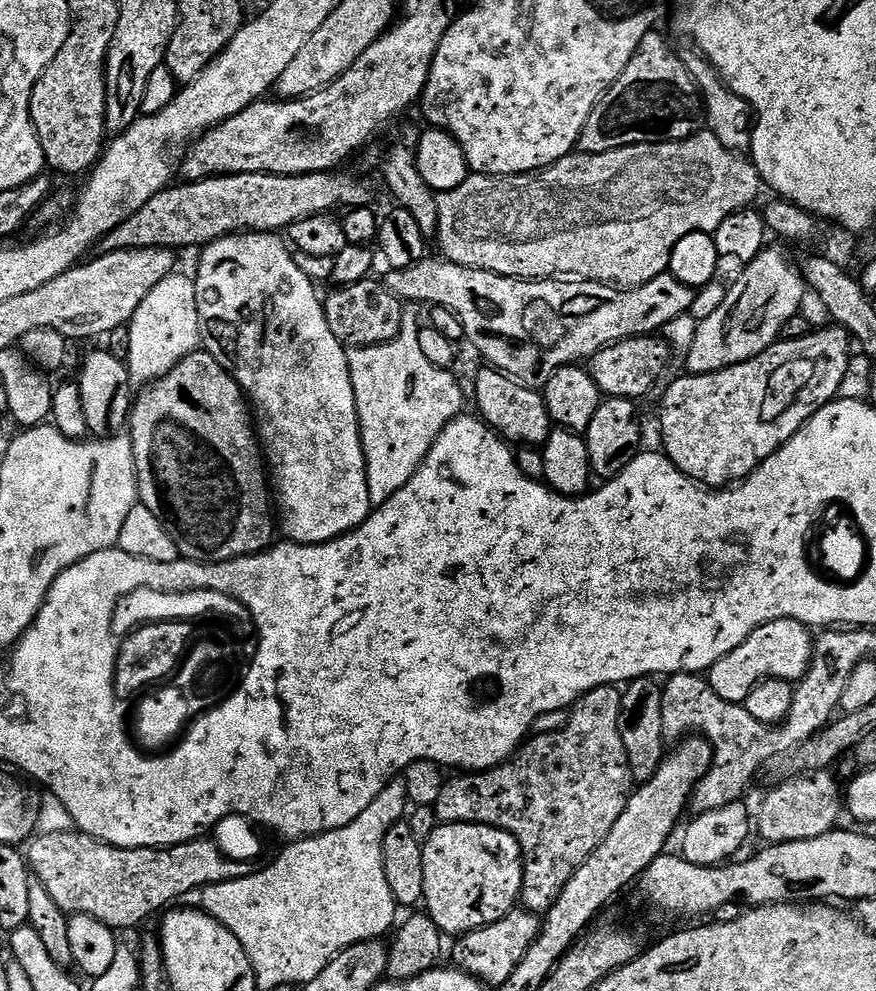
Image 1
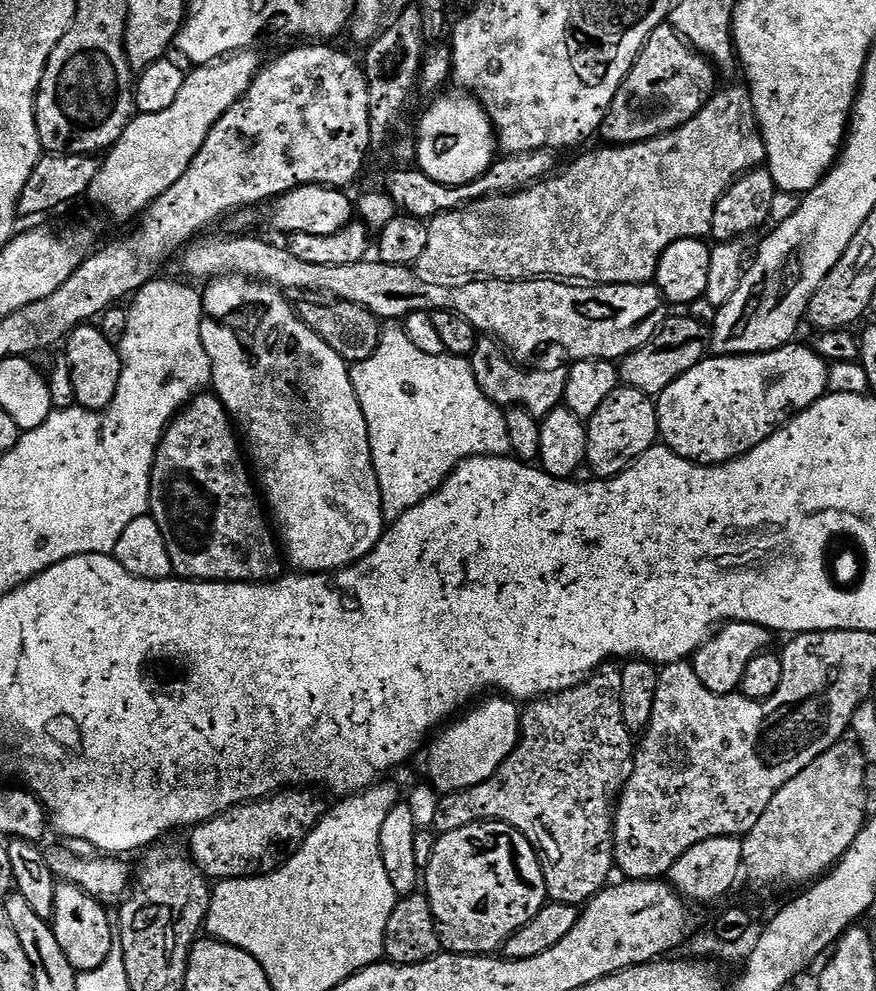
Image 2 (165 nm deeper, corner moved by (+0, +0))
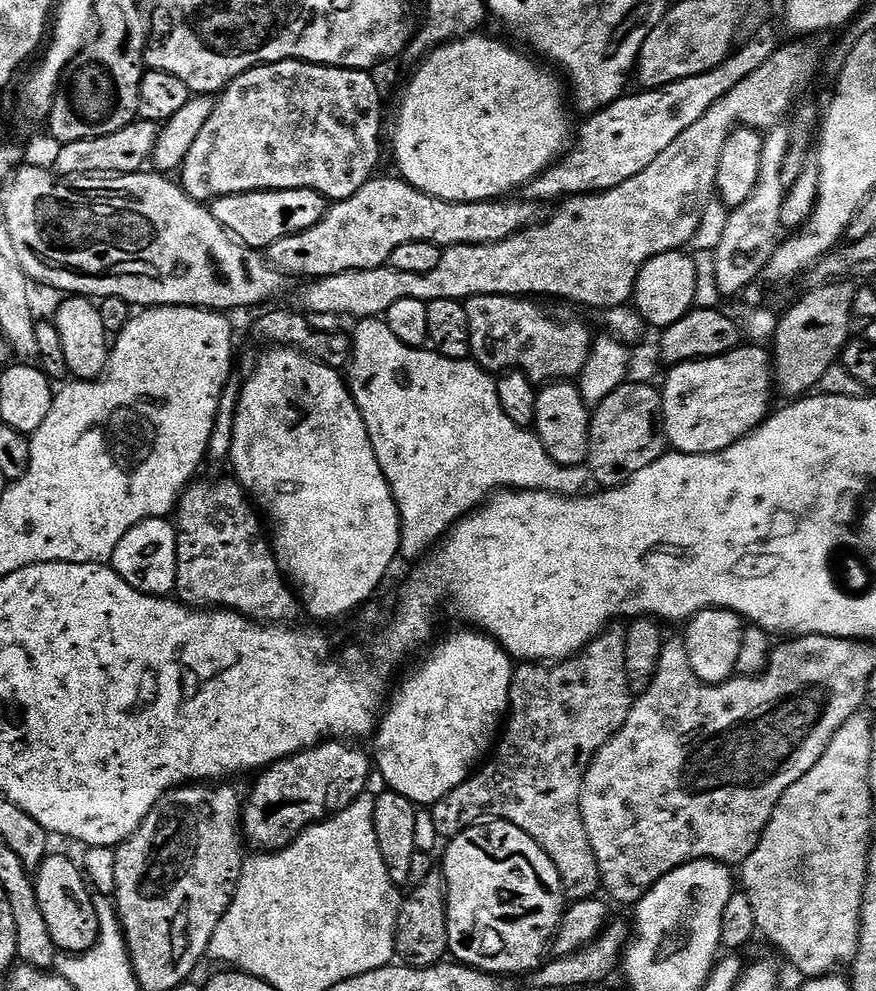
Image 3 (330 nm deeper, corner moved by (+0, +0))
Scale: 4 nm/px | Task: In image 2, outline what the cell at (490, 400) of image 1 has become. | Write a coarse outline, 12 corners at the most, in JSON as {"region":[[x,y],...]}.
{"region":[[477,339],[470,363],[501,409],[543,418],[564,403],[567,367],[527,372],[499,340]]}

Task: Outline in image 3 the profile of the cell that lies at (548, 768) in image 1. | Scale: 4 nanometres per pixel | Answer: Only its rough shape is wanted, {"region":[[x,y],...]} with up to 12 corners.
{"region":[[626,631],[521,663],[483,767],[430,808],[530,834],[572,902],[602,888],[584,775],[634,703]]}

